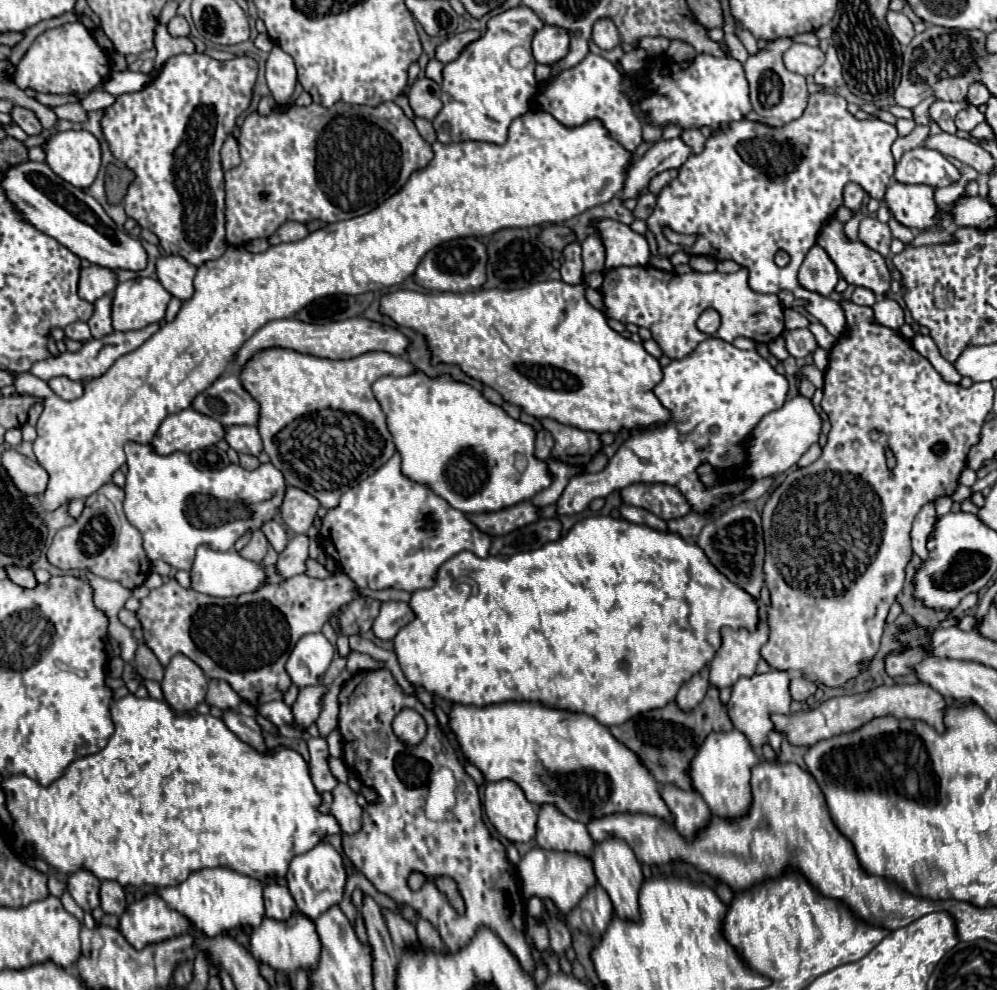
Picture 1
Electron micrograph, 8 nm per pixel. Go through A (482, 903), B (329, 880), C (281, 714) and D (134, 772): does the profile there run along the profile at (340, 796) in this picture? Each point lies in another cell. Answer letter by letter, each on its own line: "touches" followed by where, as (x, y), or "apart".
A: touches (360, 828)
B: apart
C: apart
D: touches (336, 821)

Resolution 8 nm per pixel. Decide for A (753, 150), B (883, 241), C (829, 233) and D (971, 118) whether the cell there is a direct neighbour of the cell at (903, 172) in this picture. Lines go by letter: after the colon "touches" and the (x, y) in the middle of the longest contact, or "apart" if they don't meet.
A: touches (893, 170)
B: apart
C: apart
D: apart

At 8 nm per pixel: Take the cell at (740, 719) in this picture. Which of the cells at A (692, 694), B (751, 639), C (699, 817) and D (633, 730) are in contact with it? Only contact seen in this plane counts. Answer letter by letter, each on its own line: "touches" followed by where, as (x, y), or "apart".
A: apart
B: touches (741, 677)
C: apart
D: touches (729, 717)

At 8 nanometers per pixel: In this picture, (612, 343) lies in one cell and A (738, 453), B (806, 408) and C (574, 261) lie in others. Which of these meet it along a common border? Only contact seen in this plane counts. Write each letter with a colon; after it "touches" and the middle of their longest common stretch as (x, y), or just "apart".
A: touches (660, 403)
B: apart
C: touches (570, 284)

